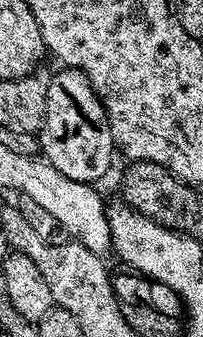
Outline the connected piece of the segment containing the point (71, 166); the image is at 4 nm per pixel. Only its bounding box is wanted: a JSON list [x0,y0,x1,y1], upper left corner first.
[38,68,114,184]

